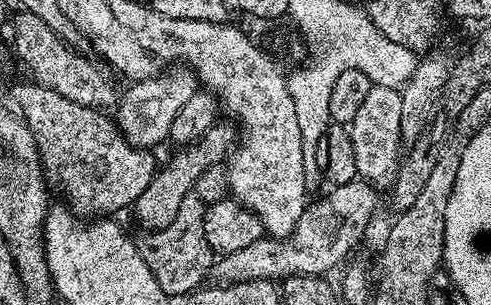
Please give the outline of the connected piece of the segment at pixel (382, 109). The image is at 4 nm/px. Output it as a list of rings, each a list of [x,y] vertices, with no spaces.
[[[371,85],[369,96],[361,103],[357,116],[349,123],[353,140],[353,156],[357,156],[357,175],[375,187],[384,188],[394,183],[401,165],[401,150],[404,145],[401,132],[401,116],[397,107],[401,104],[401,93],[393,87]]]

